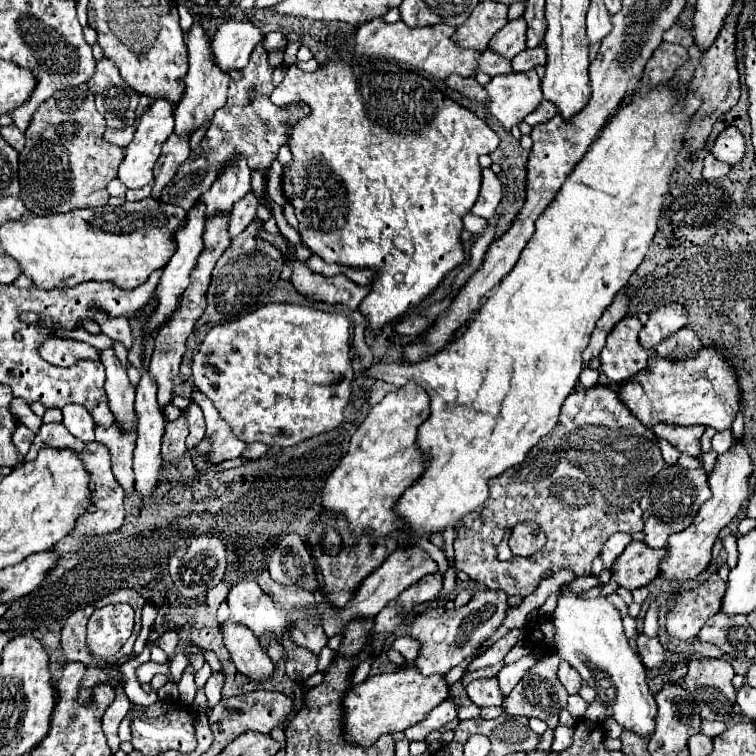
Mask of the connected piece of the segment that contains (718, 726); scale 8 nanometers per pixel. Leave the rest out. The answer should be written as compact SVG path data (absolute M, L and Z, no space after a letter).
M702 722L700 732L706 734L706 736L710 736L710 738L714 738L714 736L718 736L724 728L726 728L724 722Z

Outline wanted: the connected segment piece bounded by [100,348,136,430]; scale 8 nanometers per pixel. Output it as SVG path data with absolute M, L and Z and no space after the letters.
M112 348L102 350L100 362L106 368L106 394L110 402L110 410L116 418L116 426L122 426L122 430L132 430L136 424L134 418L134 386L130 384L126 376L126 368L118 362Z

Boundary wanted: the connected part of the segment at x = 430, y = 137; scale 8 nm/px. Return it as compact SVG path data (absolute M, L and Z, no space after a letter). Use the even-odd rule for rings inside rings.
M330 60L324 68L320 68L316 74L308 74L298 68L288 68L284 80L274 88L272 94L288 94L292 96L292 102L306 102L310 106L310 114L302 120L298 120L298 126L292 130L290 150L292 150L292 164L290 168L284 168L282 174L282 190L284 196L292 202L296 208L296 216L300 220L300 236L304 244L316 252L324 262L338 262L348 264L352 268L370 268L376 272L376 278L370 286L370 294L360 302L358 310L368 318L368 326L372 332L382 330L388 322L396 320L398 316L406 314L414 306L418 306L426 296L430 296L438 284L444 280L444 276L458 268L464 262L464 248L460 234L464 230L462 218L472 210L478 192L480 192L480 164L478 156L490 154L500 144L494 130L484 124L480 118L476 118L470 110L462 108L460 104L452 102L450 98L444 98L442 92L438 92L430 80L424 76L418 76L410 70L404 70L400 66L388 64L388 62L370 62L364 66L346 66L340 60Z

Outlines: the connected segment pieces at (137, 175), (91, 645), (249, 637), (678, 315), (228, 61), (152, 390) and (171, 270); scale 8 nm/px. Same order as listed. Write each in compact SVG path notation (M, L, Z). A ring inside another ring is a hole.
M158 98L148 106L148 110L138 120L134 140L126 146L126 158L122 160L120 170L118 170L118 178L126 184L126 188L142 188L142 186L152 182L154 162L160 156L162 144L168 140L168 136L174 130L174 118L172 116L174 116L174 104L166 98Z
M108 604L98 608L88 620L86 646L94 658L112 658L130 638L134 610L128 604Z
M228 620L222 626L222 636L224 636L224 646L228 648L230 658L240 674L244 674L254 682L266 682L272 678L274 664L262 650L258 638L246 626Z
M666 304L658 306L654 312L650 312L650 320L644 324L644 328L638 334L638 340L642 348L654 350L662 340L676 334L678 328L686 324L686 312L682 306Z
M228 20L218 26L210 40L210 50L214 62L220 70L242 70L248 64L248 58L254 46L262 40L262 32L252 22Z
M148 372L142 374L142 380L136 388L136 414L138 414L138 428L136 428L138 440L136 440L136 450L134 450L136 492L142 498L146 498L146 496L152 496L156 492L156 486L158 486L158 474L160 474L160 464L162 464L160 446L162 446L162 436L164 436L164 426L166 426L164 414L156 402L156 384L150 380Z
M194 206L194 210L190 210L190 214L188 214L186 226L182 226L182 230L178 230L178 234L176 234L176 252L172 254L170 262L166 264L164 274L162 274L162 280L160 280L160 284L158 284L158 290L156 290L156 294L158 294L158 308L156 308L156 312L152 314L150 322L146 324L148 330L154 328L154 326L158 326L158 324L164 324L164 322L170 318L170 314L174 312L174 308L176 308L176 304L178 304L178 296L186 290L186 286L188 286L188 276L190 276L190 272L192 272L194 264L196 264L198 254L200 254L202 248L204 248L204 244L202 244L202 234L204 234L204 208L202 208L202 206Z

